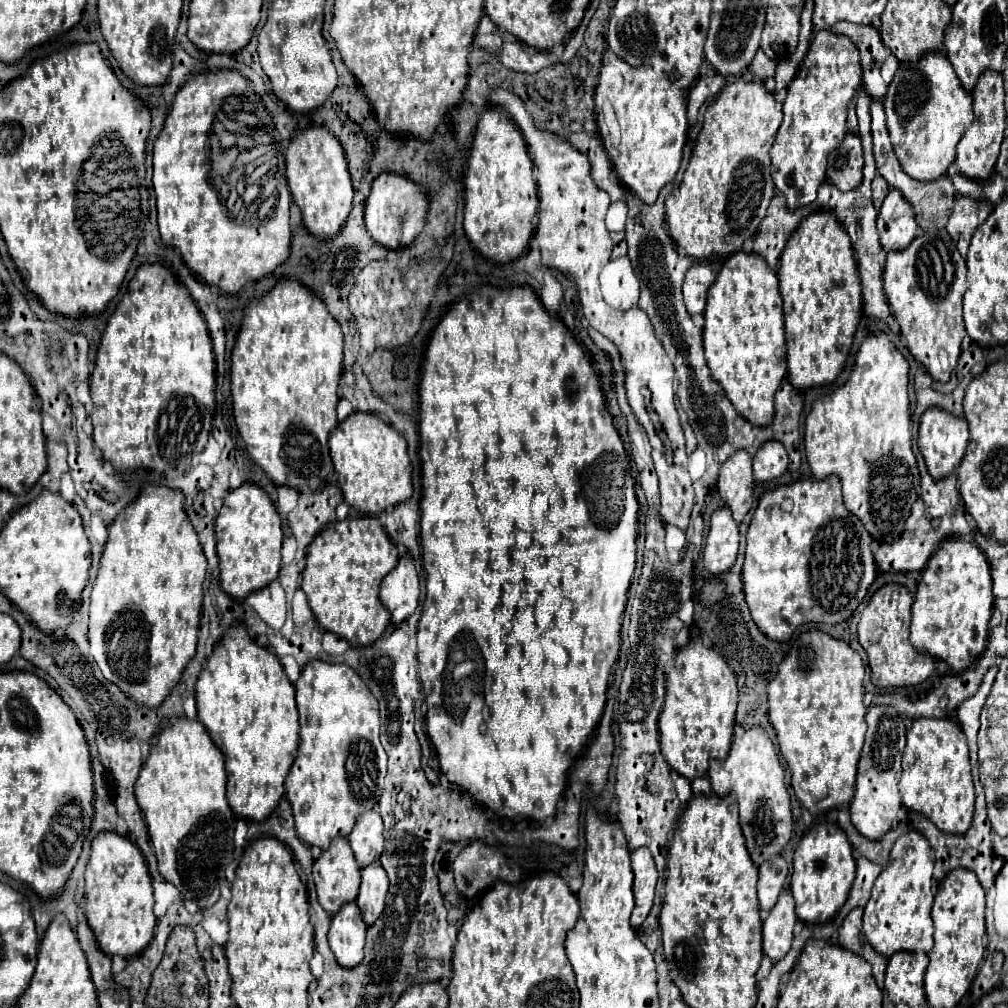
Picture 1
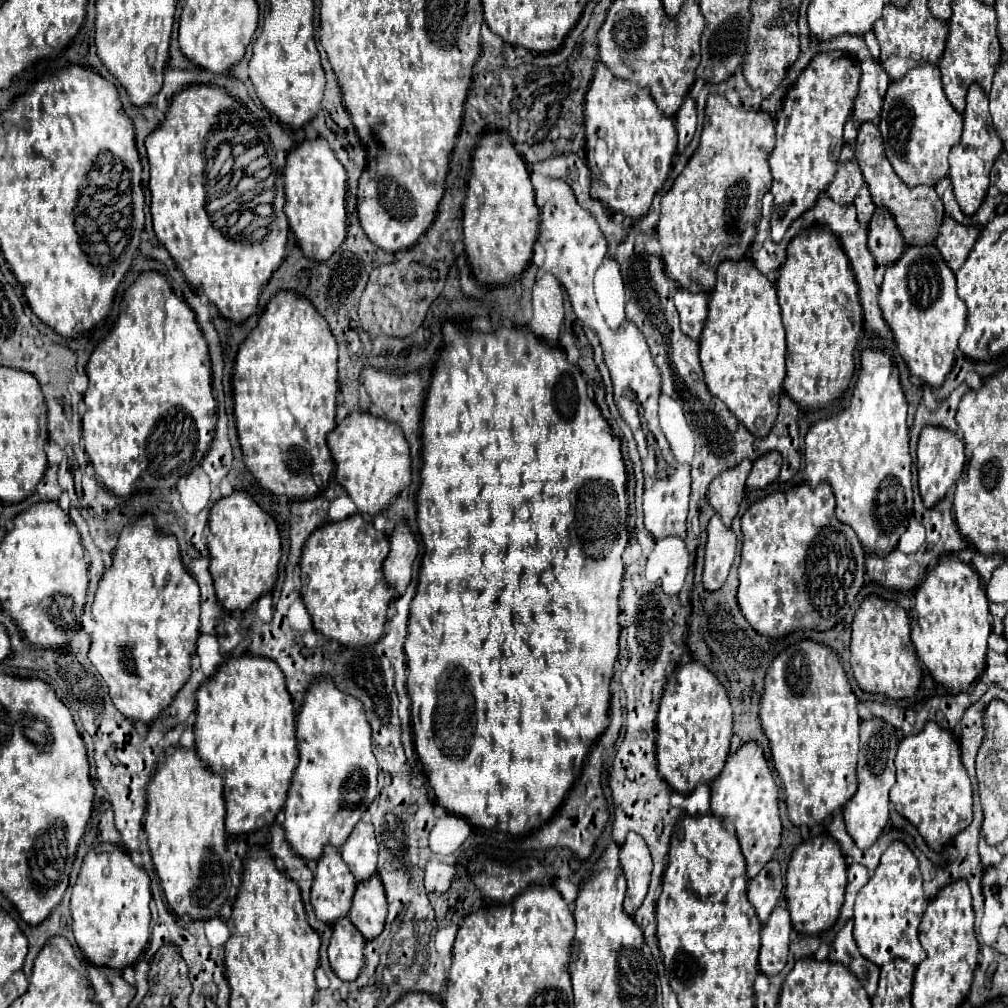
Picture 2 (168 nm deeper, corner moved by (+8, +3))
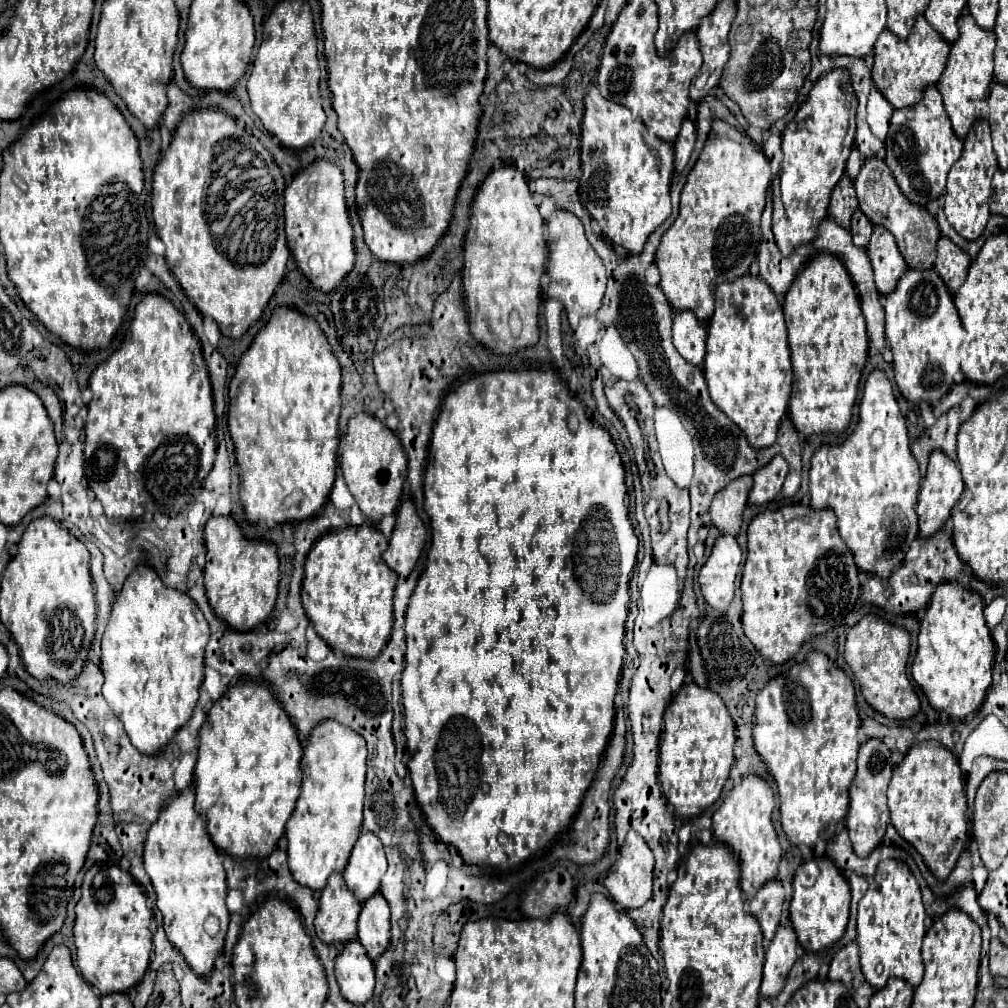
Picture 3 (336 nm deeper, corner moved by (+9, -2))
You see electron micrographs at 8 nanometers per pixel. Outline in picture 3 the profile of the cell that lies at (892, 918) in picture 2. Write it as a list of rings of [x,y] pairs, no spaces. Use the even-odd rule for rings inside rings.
[[[886,858],[880,862],[868,892],[858,902],[858,946],[860,946],[860,966],[866,980],[874,988],[882,988],[890,976],[900,976],[912,986],[918,986],[924,974],[924,962],[920,956],[922,938],[926,932],[924,906],[920,898],[920,888],[902,860]]]

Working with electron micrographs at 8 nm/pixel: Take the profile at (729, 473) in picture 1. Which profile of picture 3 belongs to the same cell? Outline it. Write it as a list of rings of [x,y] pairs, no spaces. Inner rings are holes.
[[[752,476],[736,478],[736,482],[728,484],[710,504],[712,524],[724,532],[736,536],[742,526],[742,512],[748,500],[748,492],[752,488]]]

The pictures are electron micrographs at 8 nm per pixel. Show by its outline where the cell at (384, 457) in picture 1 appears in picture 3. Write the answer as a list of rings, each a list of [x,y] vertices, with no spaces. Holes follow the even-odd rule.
[[[362,412],[350,418],[340,446],[340,468],[356,504],[368,520],[380,522],[382,516],[396,512],[406,480],[406,454],[398,436],[378,418]]]

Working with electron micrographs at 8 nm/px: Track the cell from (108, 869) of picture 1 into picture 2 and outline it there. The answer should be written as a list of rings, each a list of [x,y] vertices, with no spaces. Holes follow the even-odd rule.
[[[99,845],[91,849],[79,873],[71,895],[73,933],[83,957],[97,965],[123,971],[137,963],[147,947],[151,921],[149,875],[137,867],[129,853],[117,845]]]

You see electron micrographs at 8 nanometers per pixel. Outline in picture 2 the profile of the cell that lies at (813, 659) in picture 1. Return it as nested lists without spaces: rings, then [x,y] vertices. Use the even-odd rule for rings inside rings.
[[[803,641],[787,647],[769,667],[765,677],[765,693],[759,705],[759,719],[769,739],[773,765],[785,785],[787,813],[793,825],[813,827],[823,823],[831,813],[845,805],[857,791],[857,759],[859,752],[859,715],[857,697],[851,691],[845,669],[837,653],[817,641]]]

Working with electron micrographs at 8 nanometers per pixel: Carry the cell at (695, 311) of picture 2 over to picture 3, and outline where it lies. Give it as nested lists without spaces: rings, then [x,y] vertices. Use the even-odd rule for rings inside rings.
[[[692,310],[676,312],[672,332],[672,342],[680,356],[694,366],[702,366],[706,352],[706,324],[700,322]]]

